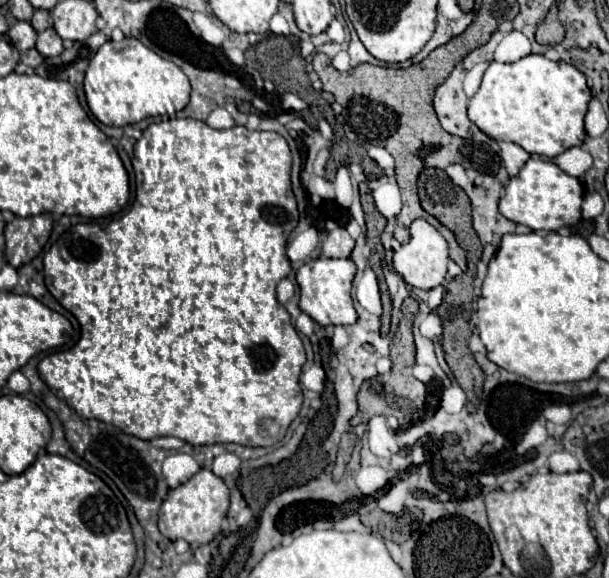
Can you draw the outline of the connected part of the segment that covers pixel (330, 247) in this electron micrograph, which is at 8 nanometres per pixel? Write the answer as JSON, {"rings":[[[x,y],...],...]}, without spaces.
{"rings":[[[336,228],[328,232],[328,238],[322,244],[322,254],[326,258],[348,258],[354,248],[354,240],[348,236],[344,228]]]}

